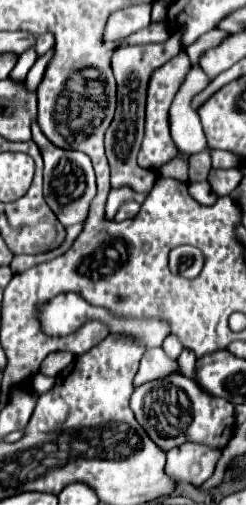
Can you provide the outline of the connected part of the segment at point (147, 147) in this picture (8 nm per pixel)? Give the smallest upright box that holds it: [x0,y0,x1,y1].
[139,51,191,170]

